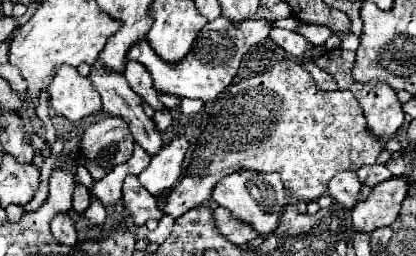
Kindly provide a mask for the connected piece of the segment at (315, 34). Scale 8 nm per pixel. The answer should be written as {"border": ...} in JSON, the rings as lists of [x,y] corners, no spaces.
{"border":[[[298,21],[296,31],[300,35],[304,35],[312,45],[318,45],[318,47],[324,45],[326,39],[332,35],[332,31],[328,27],[320,27],[320,25],[312,25],[312,23],[302,23],[302,21]]]}

